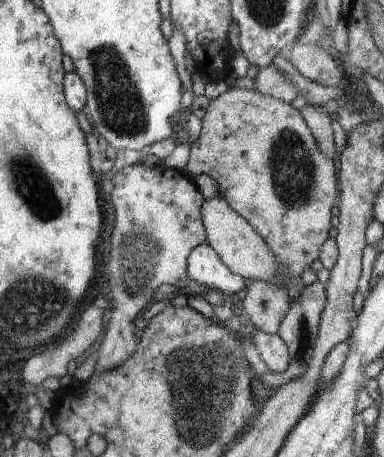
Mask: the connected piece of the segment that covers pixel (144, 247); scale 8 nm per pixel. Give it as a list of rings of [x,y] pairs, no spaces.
[[[143,163],[125,166],[112,178],[114,189],[107,198],[115,210],[115,232],[111,234],[111,256],[109,262],[101,268],[109,274],[111,292],[109,299],[115,303],[115,310],[109,325],[103,334],[103,340],[97,345],[98,360],[94,366],[95,375],[120,367],[137,350],[140,338],[135,335],[133,320],[146,309],[153,295],[161,288],[168,288],[179,280],[188,277],[187,265],[189,253],[206,242],[206,232],[202,223],[201,209],[206,201],[196,184],[181,171],[166,166],[148,167]]]

